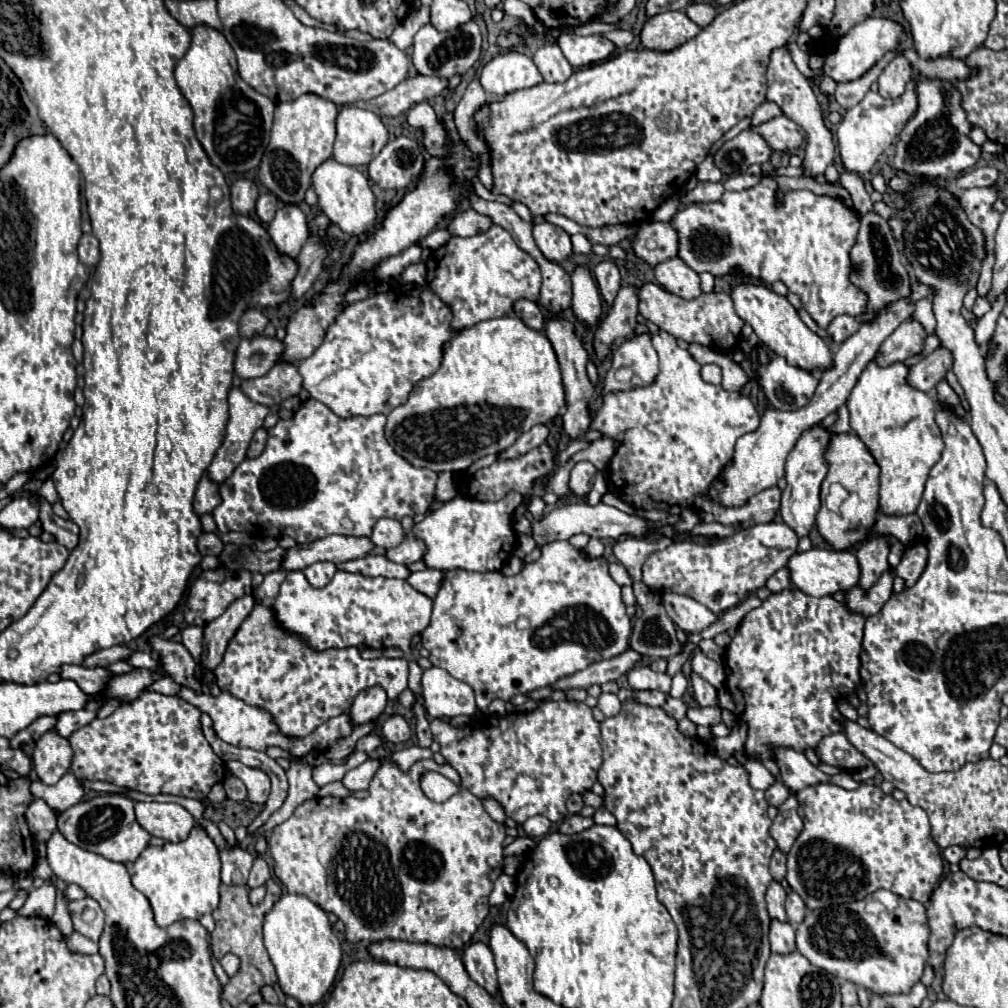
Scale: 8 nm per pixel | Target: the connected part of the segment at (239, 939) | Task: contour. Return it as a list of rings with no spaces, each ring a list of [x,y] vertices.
[[[268,879],[266,881],[266,897],[258,905],[252,905],[248,895],[250,895],[248,885],[222,885],[220,887],[220,905],[212,913],[212,917],[216,921],[216,929],[212,933],[214,957],[222,959],[226,953],[234,953],[240,959],[240,971],[234,977],[230,977],[230,983],[224,987],[224,999],[228,999],[232,1007],[244,1003],[248,999],[248,995],[260,991],[262,987],[266,987],[266,985],[276,987],[276,983],[278,983],[274,965],[262,943],[262,921],[264,921],[264,913],[268,909],[272,909],[272,905],[280,899],[282,887],[276,879]]]

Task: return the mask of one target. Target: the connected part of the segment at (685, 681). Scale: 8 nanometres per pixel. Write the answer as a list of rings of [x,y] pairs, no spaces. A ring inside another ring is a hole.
[[[678,671],[672,679],[672,689],[670,689],[670,697],[678,697],[682,699],[690,689],[690,675],[684,671]]]

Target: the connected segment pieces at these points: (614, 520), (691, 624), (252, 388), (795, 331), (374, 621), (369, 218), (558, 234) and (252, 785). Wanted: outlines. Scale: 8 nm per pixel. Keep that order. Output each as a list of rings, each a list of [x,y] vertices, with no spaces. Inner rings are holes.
[[[576,503],[576,505],[560,505],[556,509],[552,509],[548,515],[544,515],[540,521],[532,521],[532,537],[534,541],[542,547],[544,543],[550,541],[568,541],[572,535],[578,533],[586,533],[590,537],[612,537],[616,539],[622,533],[632,533],[636,537],[644,537],[646,535],[646,521],[638,515],[626,515],[622,511],[618,511],[616,507],[598,503],[598,505],[588,505],[588,503]]]
[[[662,593],[662,601],[670,619],[686,633],[698,635],[700,631],[708,629],[720,619],[708,607],[700,605],[698,601],[692,601],[692,597],[680,597],[676,593]]]
[[[278,361],[266,375],[242,381],[240,389],[256,403],[280,405],[286,397],[302,391],[302,377],[296,363]]]
[[[738,285],[732,289],[732,301],[734,301],[734,309],[736,313],[748,323],[752,325],[754,333],[758,335],[758,339],[770,347],[776,355],[784,357],[788,361],[788,365],[800,367],[804,371],[826,371],[830,367],[834,367],[834,359],[832,359],[832,351],[828,349],[828,345],[824,343],[824,339],[820,335],[816,335],[814,331],[810,331],[802,319],[798,317],[796,309],[788,303],[786,297],[776,295],[770,287],[766,285]]]
[[[290,571],[270,609],[286,633],[298,635],[314,651],[398,647],[410,655],[410,639],[430,625],[432,607],[434,601],[428,595],[402,579],[338,571],[326,587],[316,589],[302,571]]]
[[[334,159],[324,161],[312,175],[312,185],[318,193],[318,205],[328,215],[328,219],[344,231],[346,237],[358,237],[368,233],[376,225],[376,197],[368,185],[366,175],[356,167],[342,165]]]
[[[552,223],[534,225],[534,241],[542,255],[552,263],[562,263],[572,253],[570,235]]]
[[[230,760],[227,765],[234,776],[240,777],[244,781],[244,785],[248,789],[248,799],[252,803],[258,803],[258,805],[266,803],[266,799],[270,795],[270,779],[264,771],[246,767],[238,760]]]

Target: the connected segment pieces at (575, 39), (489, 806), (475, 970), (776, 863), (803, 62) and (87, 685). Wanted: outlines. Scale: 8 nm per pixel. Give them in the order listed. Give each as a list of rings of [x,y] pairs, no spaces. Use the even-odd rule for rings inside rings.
[[[562,35],[558,37],[558,45],[574,69],[604,61],[616,49],[614,43],[602,35],[588,35],[588,37]]]
[[[486,799],[486,801],[484,801],[484,807],[486,807],[488,815],[490,815],[496,823],[504,823],[506,815],[504,815],[504,809],[500,807],[500,803],[496,803],[496,801],[492,801],[492,799]]]
[[[472,943],[464,949],[462,955],[464,967],[468,975],[484,987],[488,993],[496,995],[498,991],[498,981],[496,981],[496,965],[494,965],[494,955],[486,943]]]
[[[776,849],[774,855],[772,855],[770,873],[772,873],[774,881],[782,881],[786,877],[786,855],[780,849]]]
[[[788,43],[786,45],[786,49],[790,51],[790,55],[792,55],[792,59],[796,61],[796,67],[810,79],[810,75],[814,73],[810,67],[808,67],[808,53],[806,51],[802,51],[796,43]]]
[[[64,665],[60,671],[60,677],[76,681],[80,689],[84,689],[84,693],[96,693],[96,689],[104,689],[104,685],[108,683],[110,671],[106,671],[104,667],[84,669],[80,665]]]

